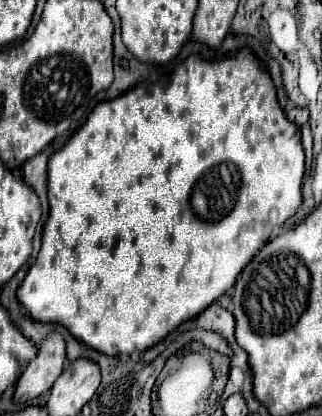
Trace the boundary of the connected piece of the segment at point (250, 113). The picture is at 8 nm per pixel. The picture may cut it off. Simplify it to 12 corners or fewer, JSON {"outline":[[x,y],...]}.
{"outline":[[250,49],[96,105],[18,287],[104,355],[302,203]]}

